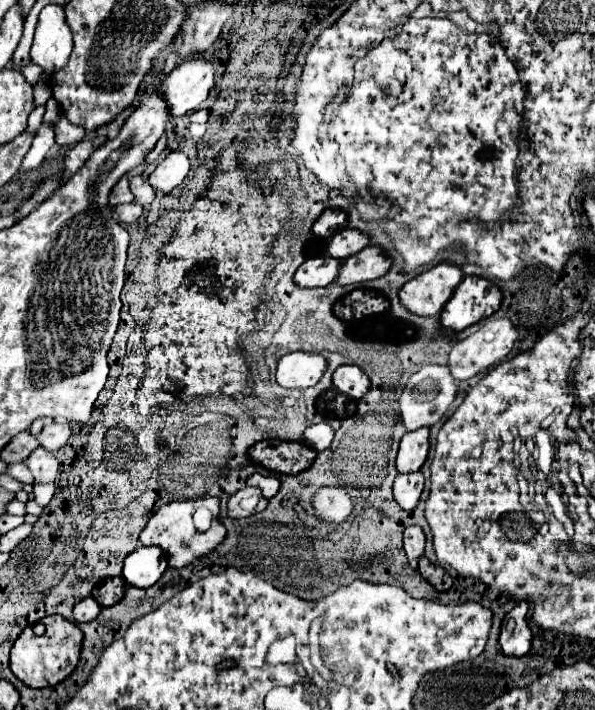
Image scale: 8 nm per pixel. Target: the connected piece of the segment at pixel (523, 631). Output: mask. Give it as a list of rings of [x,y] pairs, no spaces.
[[[520,601],[510,611],[510,621],[500,631],[500,645],[502,645],[504,655],[522,657],[528,653],[528,649],[532,645],[532,631],[528,627],[526,613],[528,613],[526,601]]]

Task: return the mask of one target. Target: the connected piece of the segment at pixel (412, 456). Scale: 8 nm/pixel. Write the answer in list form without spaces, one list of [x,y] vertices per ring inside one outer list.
[[[420,427],[416,431],[406,433],[400,441],[396,469],[400,473],[420,471],[420,467],[426,461],[428,449],[430,449],[430,429],[428,427]]]

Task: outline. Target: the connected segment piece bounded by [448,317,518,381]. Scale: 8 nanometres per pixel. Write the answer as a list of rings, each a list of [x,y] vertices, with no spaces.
[[[500,317],[500,319],[488,319],[476,333],[472,333],[470,337],[458,341],[452,351],[450,351],[450,371],[454,375],[454,379],[458,381],[466,381],[490,367],[494,367],[496,363],[500,363],[514,347],[514,341],[518,339],[518,331],[512,325],[512,321],[508,317]]]

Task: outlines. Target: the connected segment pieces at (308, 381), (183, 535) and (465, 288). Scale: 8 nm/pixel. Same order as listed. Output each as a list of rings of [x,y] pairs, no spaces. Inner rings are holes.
[[[310,351],[288,353],[278,361],[276,381],[286,389],[306,389],[322,379],[326,367],[328,361],[320,353]]]
[[[208,497],[208,499],[192,499],[192,501],[172,501],[168,505],[164,505],[162,509],[158,509],[152,519],[148,521],[148,525],[144,527],[144,531],[140,533],[140,541],[142,545],[156,545],[162,549],[162,553],[168,557],[170,567],[186,567],[190,565],[194,559],[204,557],[206,553],[214,551],[226,537],[226,527],[222,525],[222,521],[218,519],[220,513],[220,499],[218,497]],[[198,507],[208,507],[210,511],[214,511],[214,519],[208,531],[198,531],[194,527],[192,515]]]
[[[464,277],[454,291],[452,299],[442,311],[442,325],[448,331],[462,331],[498,311],[502,303],[502,291],[496,283],[484,277]]]

